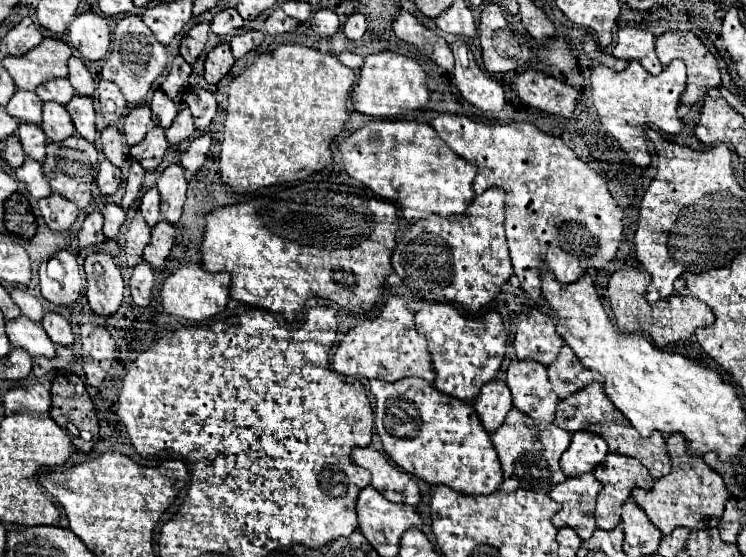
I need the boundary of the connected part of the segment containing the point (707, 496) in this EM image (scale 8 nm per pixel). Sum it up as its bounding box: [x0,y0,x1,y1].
[633,435,729,535]

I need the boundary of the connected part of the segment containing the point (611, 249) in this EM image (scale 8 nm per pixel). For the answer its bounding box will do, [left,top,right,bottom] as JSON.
[431,115,623,305]

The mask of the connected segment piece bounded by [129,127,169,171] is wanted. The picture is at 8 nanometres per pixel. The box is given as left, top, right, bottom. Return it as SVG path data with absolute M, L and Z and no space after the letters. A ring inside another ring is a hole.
M153 127L153 129L147 133L145 141L143 141L141 145L131 147L129 153L131 153L131 157L133 157L135 161L139 161L139 163L143 165L143 169L147 169L147 171L155 171L155 169L161 165L167 147L169 147L169 145L167 145L167 139L165 139L165 129L157 129L157 127ZM143 151L149 151L149 153L151 153L151 159L141 157Z

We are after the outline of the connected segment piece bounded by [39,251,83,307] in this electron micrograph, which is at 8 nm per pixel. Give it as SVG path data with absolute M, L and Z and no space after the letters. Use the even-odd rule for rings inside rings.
M59 251L55 257L59 259L59 263L65 269L63 281L39 279L39 287L41 287L41 295L47 301L51 301L53 305L67 307L79 299L79 295L83 291L83 275L81 275L77 259L69 251Z

